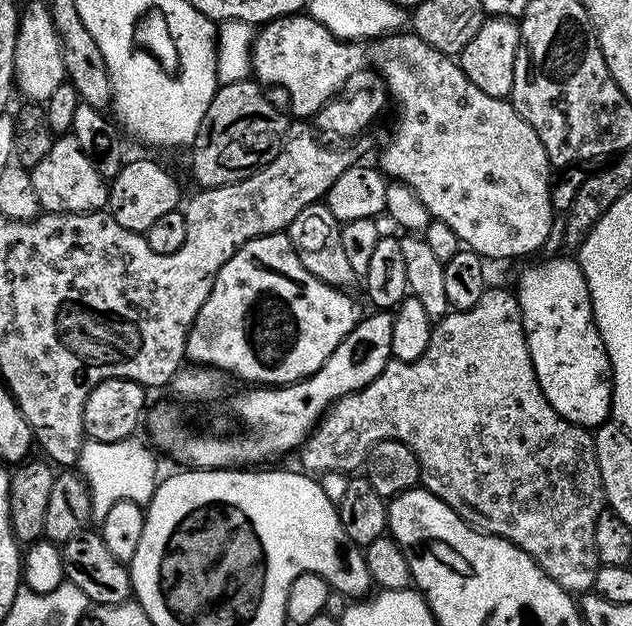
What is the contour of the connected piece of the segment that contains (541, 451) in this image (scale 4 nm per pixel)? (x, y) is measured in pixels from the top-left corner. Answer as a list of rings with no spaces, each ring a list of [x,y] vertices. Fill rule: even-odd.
[[[490,287],[481,290],[478,302],[470,305],[470,309],[449,310],[448,314],[433,326],[430,345],[426,345],[426,353],[422,353],[422,357],[418,357],[418,361],[407,363],[392,358],[386,365],[386,369],[382,369],[380,376],[374,381],[370,381],[370,385],[366,385],[366,389],[338,400],[320,418],[308,440],[303,447],[299,448],[298,456],[300,455],[301,463],[299,466],[308,473],[325,473],[327,471],[356,473],[363,468],[364,458],[368,455],[368,450],[373,443],[387,439],[402,441],[402,445],[414,449],[414,457],[418,457],[420,482],[424,490],[434,493],[434,497],[446,501],[446,505],[450,505],[450,509],[454,509],[454,513],[461,515],[472,527],[487,534],[508,539],[516,547],[522,548],[564,591],[588,593],[595,588],[598,569],[602,565],[598,557],[598,549],[594,545],[594,525],[598,525],[598,517],[606,510],[602,473],[598,469],[598,453],[594,449],[594,435],[589,428],[566,421],[557,413],[554,405],[550,405],[550,401],[546,401],[546,393],[542,393],[542,389],[538,385],[538,377],[534,373],[534,365],[530,361],[530,349],[526,345],[522,325],[522,309],[518,305],[515,294],[509,288],[507,291],[504,287]]]

